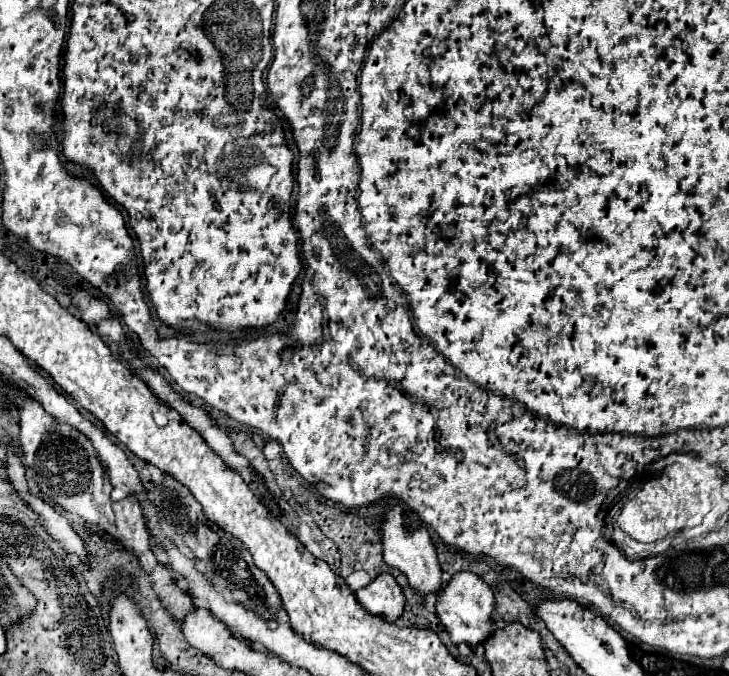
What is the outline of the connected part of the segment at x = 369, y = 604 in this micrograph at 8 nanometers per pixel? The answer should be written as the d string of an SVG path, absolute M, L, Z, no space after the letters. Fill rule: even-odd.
M388 573L378 575L368 587L358 589L356 599L368 613L382 615L388 623L394 623L404 611L404 593Z

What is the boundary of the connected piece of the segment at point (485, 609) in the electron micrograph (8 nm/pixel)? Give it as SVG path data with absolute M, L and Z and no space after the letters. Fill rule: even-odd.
M468 571L454 573L452 579L438 591L436 607L438 607L440 623L446 627L452 643L456 645L458 643L468 643L468 645L482 643L494 629L494 623L492 623L494 593L476 573L468 573Z

